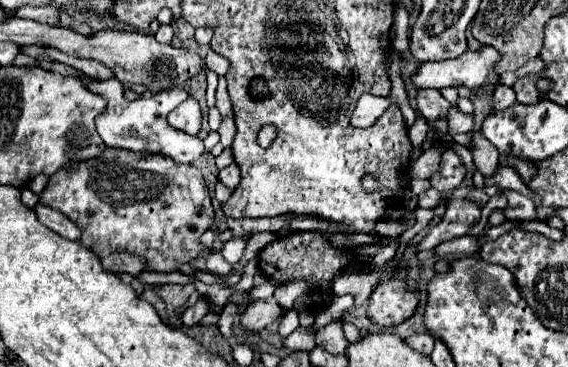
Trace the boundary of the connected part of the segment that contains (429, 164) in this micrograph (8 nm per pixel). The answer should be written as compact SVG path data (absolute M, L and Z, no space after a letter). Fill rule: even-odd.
M430 148L430 150L422 152L422 156L412 164L410 170L414 170L414 178L428 180L428 178L432 178L434 172L438 172L438 166L440 166L440 152Z

